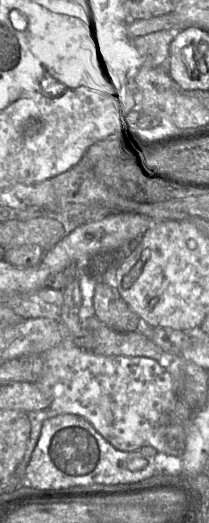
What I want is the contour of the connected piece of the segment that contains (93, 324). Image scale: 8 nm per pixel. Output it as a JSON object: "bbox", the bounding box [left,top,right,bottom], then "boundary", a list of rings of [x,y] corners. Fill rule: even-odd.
{"bbox":[74,276,181,368],"boundary":[[[79,276],[79,286],[81,291],[81,310],[79,315],[84,318],[81,323],[80,337],[74,338],[76,344],[86,350],[92,351],[99,355],[106,356],[143,356],[153,359],[166,368],[166,359],[172,357],[181,357],[178,354],[167,354],[154,344],[146,332],[128,332],[118,333],[101,323],[94,315],[93,295],[95,281],[88,280],[85,276]]]}

